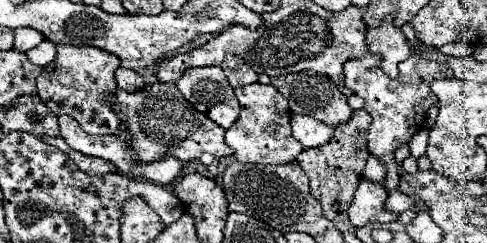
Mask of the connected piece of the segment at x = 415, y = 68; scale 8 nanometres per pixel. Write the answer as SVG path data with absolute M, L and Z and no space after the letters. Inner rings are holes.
M368 53L366 57L348 61L344 65L344 75L346 75L346 87L366 101L364 109L372 115L372 125L368 131L368 151L386 167L386 189L390 191L386 201L386 211L402 213L412 207L412 201L396 189L400 175L398 175L398 163L394 159L394 151L406 145L412 139L412 135L424 127L426 111L432 105L436 105L436 97L430 91L430 83L436 79L452 79L454 73L448 67L444 67L444 63L434 63L430 59L424 59L420 53L414 53L400 63L398 79L388 79L388 75L378 65L380 59Z

